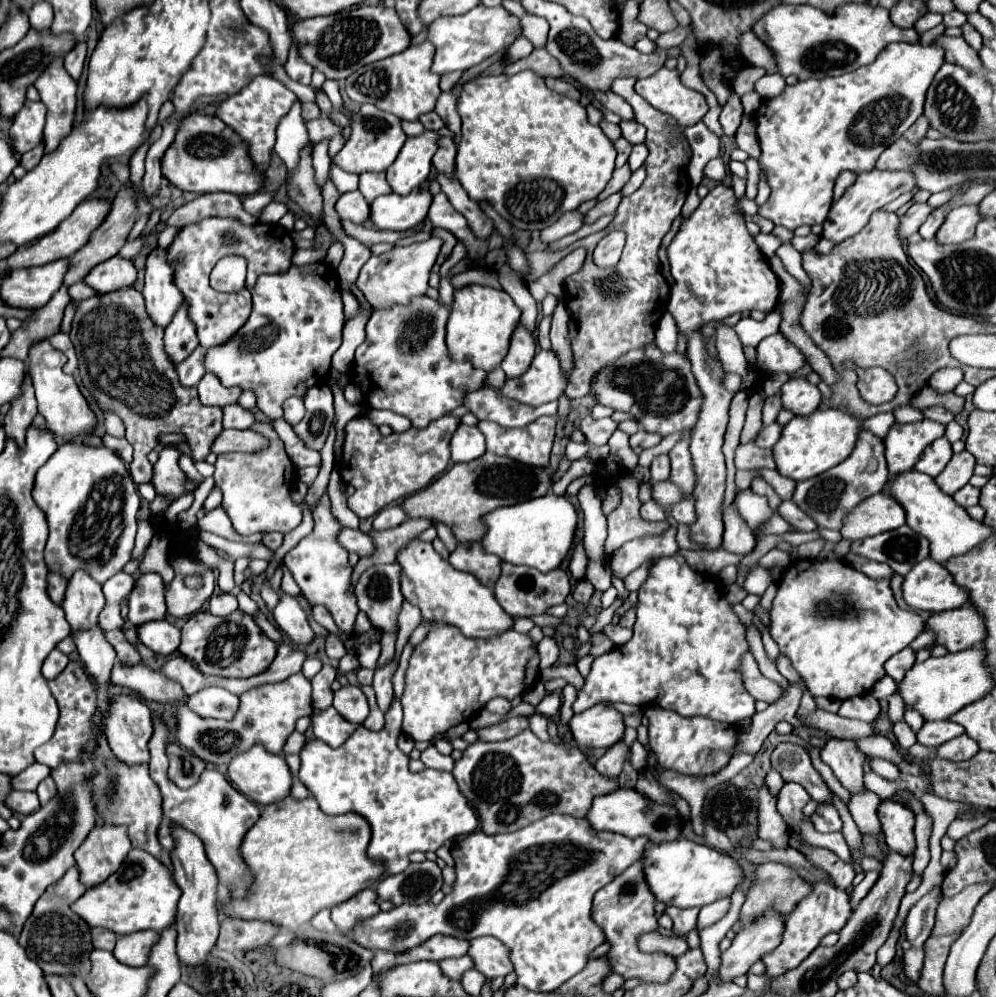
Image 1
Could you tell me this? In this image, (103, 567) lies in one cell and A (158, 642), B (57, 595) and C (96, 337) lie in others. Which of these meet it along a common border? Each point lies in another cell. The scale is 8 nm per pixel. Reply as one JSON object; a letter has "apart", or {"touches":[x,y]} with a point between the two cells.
{"A":"apart","B":{"touches":[59,573]},"C":{"touches":[131,476]}}

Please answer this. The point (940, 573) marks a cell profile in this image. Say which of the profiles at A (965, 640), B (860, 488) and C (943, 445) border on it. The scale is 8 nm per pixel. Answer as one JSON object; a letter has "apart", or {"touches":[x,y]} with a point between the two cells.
{"A":{"touches":[951,608]},"B":"apart","C":"apart"}

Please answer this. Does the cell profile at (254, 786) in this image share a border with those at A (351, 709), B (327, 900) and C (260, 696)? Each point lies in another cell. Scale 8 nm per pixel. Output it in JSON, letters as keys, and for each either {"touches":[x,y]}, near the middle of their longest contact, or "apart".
{"A":"apart","B":{"touches":[276,801]},"C":{"touches":[250,748]}}

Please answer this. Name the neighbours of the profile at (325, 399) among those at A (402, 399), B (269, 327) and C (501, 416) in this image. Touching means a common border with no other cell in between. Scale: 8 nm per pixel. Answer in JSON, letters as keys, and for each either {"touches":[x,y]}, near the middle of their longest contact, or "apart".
{"A":"apart","B":{"touches":[312,386]},"C":"apart"}

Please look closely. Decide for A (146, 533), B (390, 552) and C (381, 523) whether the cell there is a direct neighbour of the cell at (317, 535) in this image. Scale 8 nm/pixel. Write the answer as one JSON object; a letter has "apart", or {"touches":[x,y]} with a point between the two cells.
{"A":"apart","B":{"touches":[351,576]},"C":"apart"}

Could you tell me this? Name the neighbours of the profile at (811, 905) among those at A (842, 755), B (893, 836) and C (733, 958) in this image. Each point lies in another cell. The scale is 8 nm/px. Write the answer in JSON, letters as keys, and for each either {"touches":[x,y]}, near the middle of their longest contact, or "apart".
{"A":"apart","B":"apart","C":{"touches":[780,940]}}

